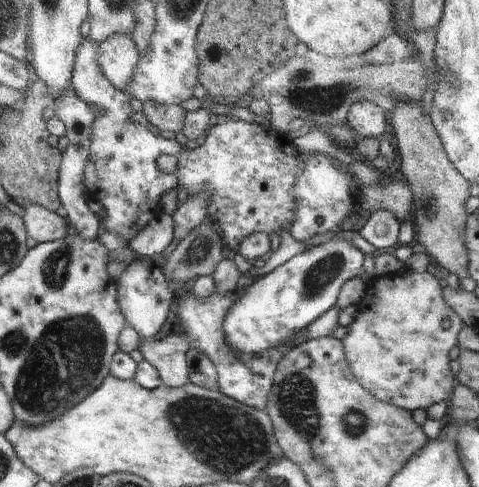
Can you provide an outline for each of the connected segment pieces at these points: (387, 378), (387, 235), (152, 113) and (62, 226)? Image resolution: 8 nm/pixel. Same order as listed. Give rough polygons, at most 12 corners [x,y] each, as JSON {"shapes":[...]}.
{"shapes":[[[407,266],[366,286],[341,342],[377,400],[450,401],[463,327]],[[392,210],[370,214],[360,235],[380,251],[400,245]],[[156,100],[142,103],[149,124],[180,133],[185,110]],[[28,205],[23,222],[37,243],[65,239],[65,218],[41,205]]]}

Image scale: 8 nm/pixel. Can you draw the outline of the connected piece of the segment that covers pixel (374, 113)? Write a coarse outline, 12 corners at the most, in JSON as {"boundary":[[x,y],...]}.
{"boundary":[[372,102],[350,108],[347,124],[358,137],[381,138],[389,116]]}

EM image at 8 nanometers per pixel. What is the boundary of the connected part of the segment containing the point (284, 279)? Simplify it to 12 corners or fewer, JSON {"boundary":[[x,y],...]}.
{"boundary":[[330,239],[236,296],[238,354],[278,348],[334,307],[365,254]]}

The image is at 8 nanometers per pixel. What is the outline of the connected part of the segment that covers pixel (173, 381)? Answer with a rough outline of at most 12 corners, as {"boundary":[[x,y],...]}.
{"boundary":[[186,334],[144,335],[138,350],[163,385],[189,384]]}

